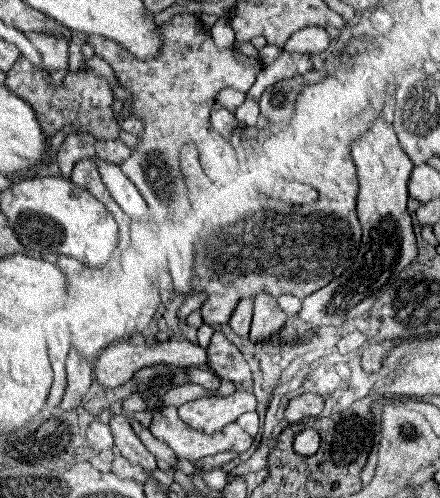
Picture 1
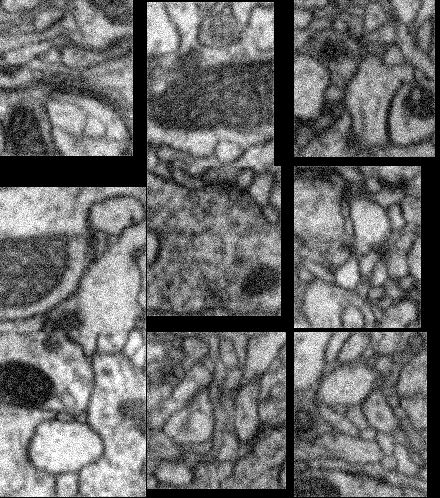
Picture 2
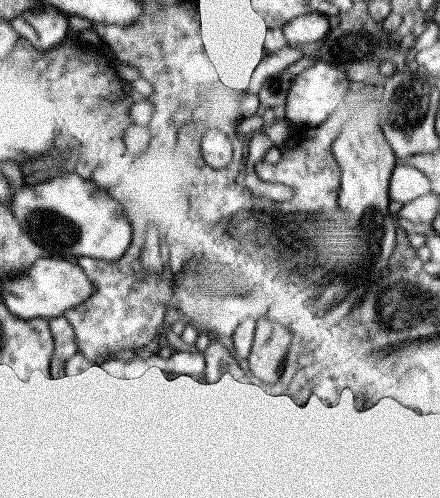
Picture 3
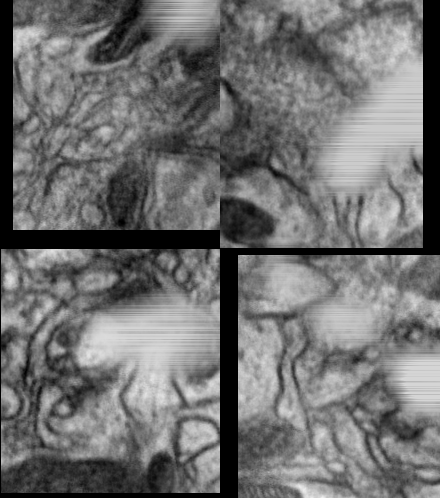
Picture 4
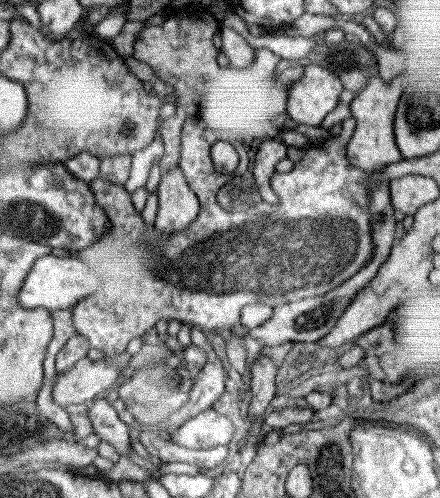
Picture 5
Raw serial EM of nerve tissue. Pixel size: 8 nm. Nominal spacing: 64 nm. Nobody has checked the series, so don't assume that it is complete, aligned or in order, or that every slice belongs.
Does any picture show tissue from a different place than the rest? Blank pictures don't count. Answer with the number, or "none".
none

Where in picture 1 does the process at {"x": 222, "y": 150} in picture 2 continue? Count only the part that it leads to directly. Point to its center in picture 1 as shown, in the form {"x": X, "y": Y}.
{"x": 292, "y": 306}

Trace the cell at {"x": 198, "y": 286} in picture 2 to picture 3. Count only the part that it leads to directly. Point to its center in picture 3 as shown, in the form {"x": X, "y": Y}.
{"x": 73, "y": 90}

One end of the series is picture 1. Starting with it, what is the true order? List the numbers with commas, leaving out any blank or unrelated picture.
1, 3, 4, 5, 2

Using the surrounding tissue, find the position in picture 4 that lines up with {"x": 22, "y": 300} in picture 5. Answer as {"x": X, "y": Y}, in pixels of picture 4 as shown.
{"x": 260, "y": 306}

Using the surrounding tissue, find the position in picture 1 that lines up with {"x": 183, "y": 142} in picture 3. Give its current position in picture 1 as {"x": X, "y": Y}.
{"x": 183, "y": 154}

